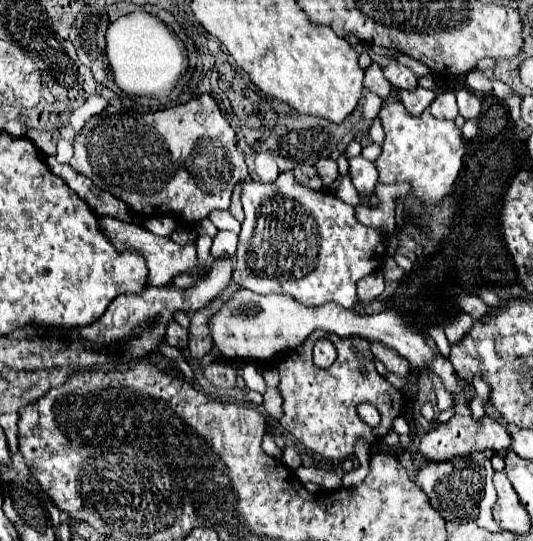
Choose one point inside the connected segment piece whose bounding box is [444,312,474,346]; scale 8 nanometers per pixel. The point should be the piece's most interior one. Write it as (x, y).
(459, 326)

